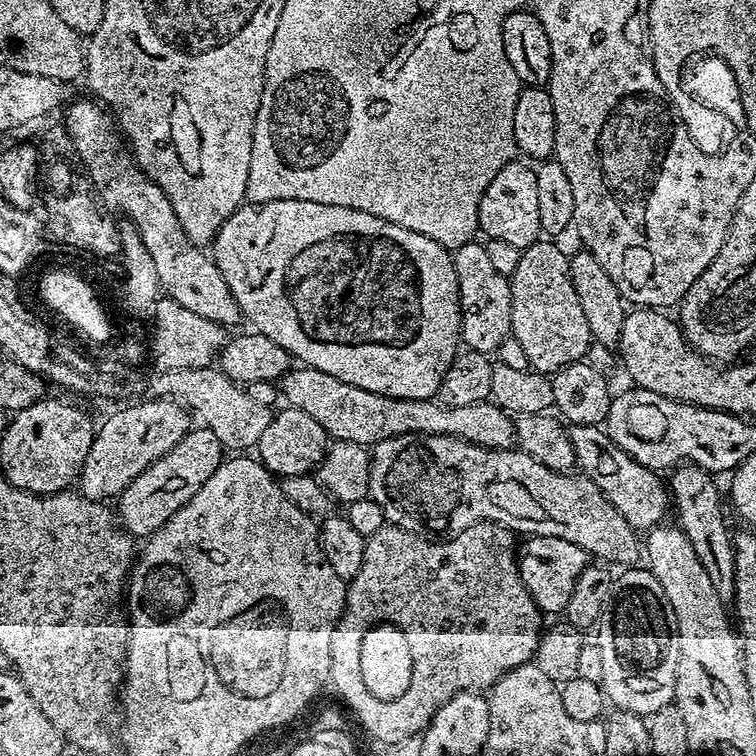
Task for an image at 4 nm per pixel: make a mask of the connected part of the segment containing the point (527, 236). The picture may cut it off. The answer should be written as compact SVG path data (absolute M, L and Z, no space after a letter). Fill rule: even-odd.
M513 162L502 166L502 170L498 170L498 174L494 174L490 186L486 186L478 206L479 231L485 232L488 240L506 242L521 250L529 248L542 236L538 222L536 173L527 163L524 164Z

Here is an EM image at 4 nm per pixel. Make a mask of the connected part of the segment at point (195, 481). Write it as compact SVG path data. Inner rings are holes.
M203 426L193 427L184 435L182 442L178 442L178 446L142 470L142 474L138 474L138 478L134 478L134 482L120 492L114 504L120 527L133 538L151 536L174 514L178 514L178 510L182 510L182 506L186 506L198 490L202 490L206 478L210 478L210 474L214 474L225 459L226 450L222 442L218 442L214 430Z

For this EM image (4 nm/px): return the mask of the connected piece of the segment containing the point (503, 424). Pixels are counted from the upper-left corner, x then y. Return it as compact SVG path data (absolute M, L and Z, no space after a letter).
M298 366L280 378L278 390L284 402L292 408L304 410L314 418L331 439L352 441L370 446L386 437L402 433L422 433L432 436L452 436L483 448L508 450L515 443L515 423L508 414L489 401L470 406L447 408L437 401L394 399L362 390L352 383L344 383L317 368Z

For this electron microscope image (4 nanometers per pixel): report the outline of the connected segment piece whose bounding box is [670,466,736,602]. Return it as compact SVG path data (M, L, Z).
M695 466L673 467L670 475L672 475L672 484L670 480L670 504L674 509L674 516L676 512L676 517L674 517L675 523L686 534L686 538L690 538L690 546L694 546L694 554L698 558L698 562L702 562L702 566L706 566L706 574L710 574L710 582L714 582L714 590L718 592L718 598L724 600L725 602L731 601L736 595L736 591L734 590L734 552L732 550L733 535L730 533L730 531L728 532L728 524L726 521L724 521L724 508L726 512L726 504L722 499L722 488L719 488L719 486L716 485L717 477L713 475L713 473L706 471L704 468L697 468Z

